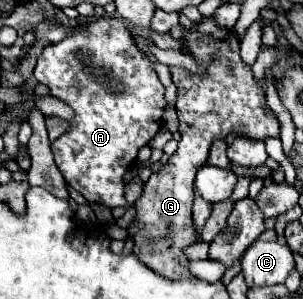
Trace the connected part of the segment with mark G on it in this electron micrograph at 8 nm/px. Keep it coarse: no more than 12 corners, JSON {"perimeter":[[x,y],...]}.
{"perimeter":[[212,18],[172,68],[182,140],[144,184],[132,252],[168,280],[194,278],[192,186],[212,140],[280,134],[264,80]]}

